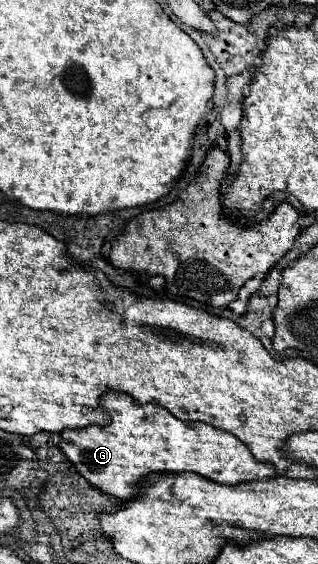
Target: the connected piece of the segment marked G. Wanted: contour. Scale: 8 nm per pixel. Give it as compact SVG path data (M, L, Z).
M113 389L105 391L99 403L109 417L107 425L63 431L59 445L81 477L117 499L133 497L139 477L159 471L193 471L223 485L239 485L275 475L271 463L257 461L235 435L221 429L205 423L179 421L155 403L139 405L131 395Z

